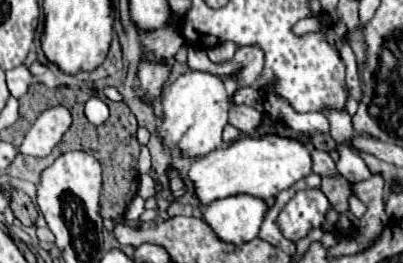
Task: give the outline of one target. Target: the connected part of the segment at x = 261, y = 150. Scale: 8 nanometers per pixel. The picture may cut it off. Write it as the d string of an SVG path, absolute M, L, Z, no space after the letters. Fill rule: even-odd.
M264 134L258 138L238 138L228 148L218 148L196 160L190 168L190 180L196 186L196 196L210 204L212 200L248 192L262 200L278 196L282 190L294 186L300 178L312 174L310 150L294 138L282 138L274 134Z

